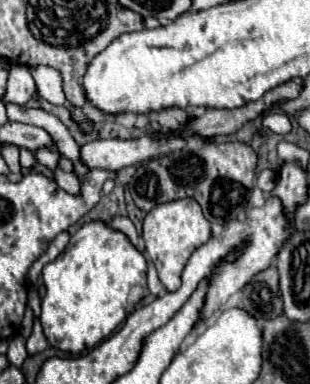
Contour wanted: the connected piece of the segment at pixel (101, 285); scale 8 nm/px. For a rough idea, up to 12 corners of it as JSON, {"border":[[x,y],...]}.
{"border":[[103,222],[43,268],[49,344],[83,354],[127,318],[145,258]]}

